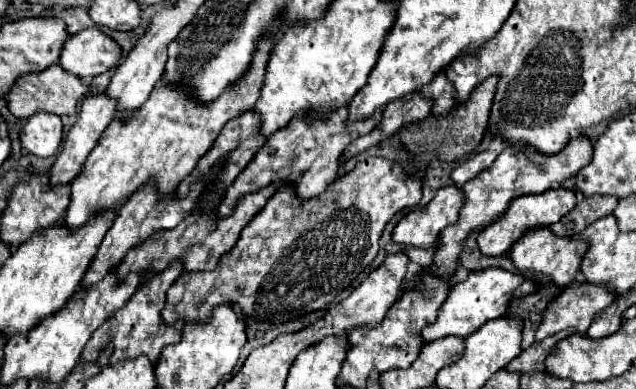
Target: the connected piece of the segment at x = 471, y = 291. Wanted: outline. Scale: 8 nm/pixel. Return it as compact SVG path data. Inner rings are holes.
M484 268L484 270L470 272L470 276L464 282L458 282L450 288L446 302L438 310L438 320L434 324L428 324L422 330L422 338L424 338L424 342L434 342L434 340L446 338L446 336L468 338L486 322L504 316L510 298L524 296L532 290L534 290L534 284L530 280L526 280L520 274L502 270L502 268Z

